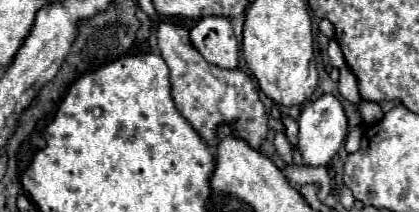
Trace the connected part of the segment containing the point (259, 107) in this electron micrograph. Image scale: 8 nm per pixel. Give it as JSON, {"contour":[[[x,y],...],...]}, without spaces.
{"contour":[[[161,21],[157,27],[157,45],[171,71],[171,95],[175,105],[179,113],[195,127],[195,131],[209,145],[215,145],[215,127],[219,123],[229,123],[237,137],[245,139],[253,149],[259,149],[267,137],[267,111],[251,77],[241,69],[221,69],[207,63],[205,57],[201,57],[201,53],[193,47],[189,29],[179,23]]]}

